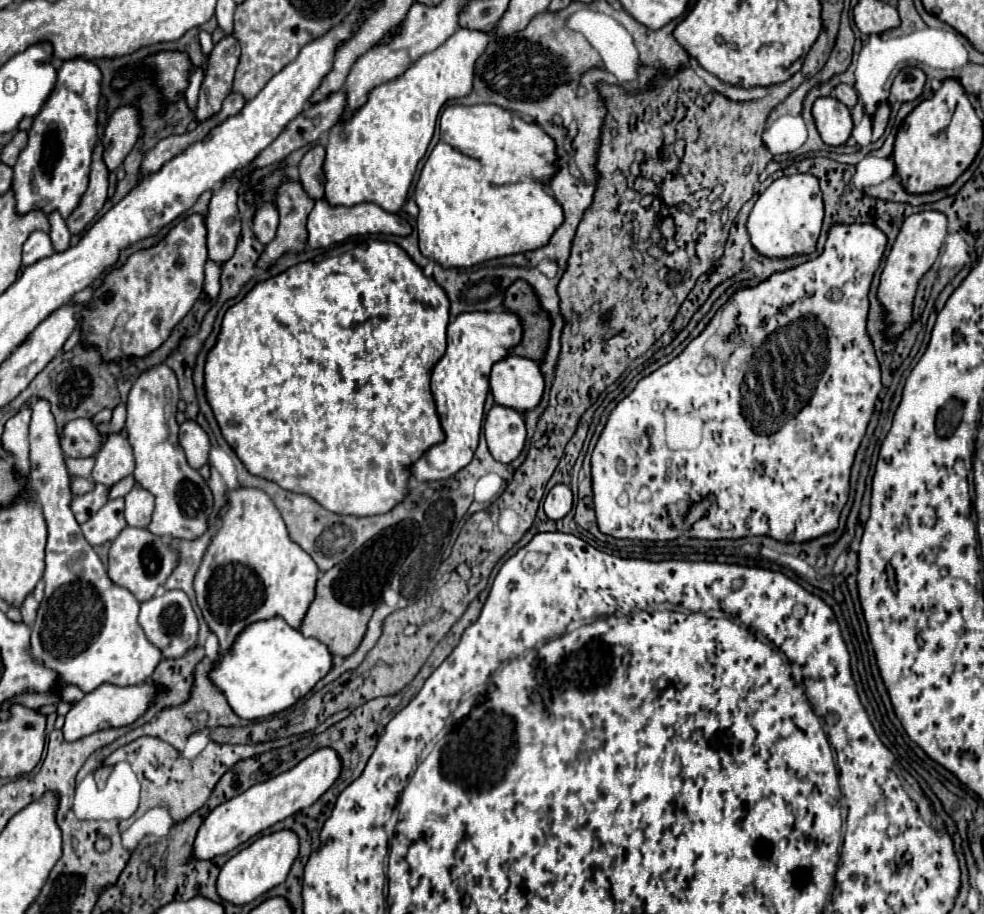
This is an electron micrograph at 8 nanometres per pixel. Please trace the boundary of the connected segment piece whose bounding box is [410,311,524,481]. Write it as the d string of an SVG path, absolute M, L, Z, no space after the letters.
M512 311L464 313L448 325L448 349L432 369L432 395L446 439L430 447L410 467L412 477L422 481L448 479L472 461L484 421L484 399L490 391L490 369L510 355L512 347L520 343L520 335L524 335L524 331L520 331L520 319L516 319Z

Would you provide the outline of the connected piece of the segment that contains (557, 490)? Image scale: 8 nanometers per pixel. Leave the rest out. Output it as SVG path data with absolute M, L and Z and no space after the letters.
M556 485L550 489L550 493L546 495L546 501L544 501L544 511L550 519L558 521L562 519L570 509L572 509L572 491L568 485Z

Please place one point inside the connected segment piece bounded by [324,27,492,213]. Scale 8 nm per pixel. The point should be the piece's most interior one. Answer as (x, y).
(373, 157)

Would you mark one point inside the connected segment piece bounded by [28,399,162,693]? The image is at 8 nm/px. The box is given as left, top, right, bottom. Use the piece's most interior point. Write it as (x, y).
(87, 630)

